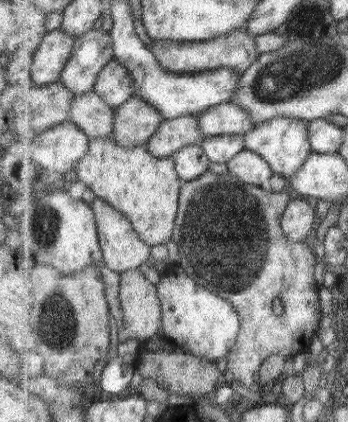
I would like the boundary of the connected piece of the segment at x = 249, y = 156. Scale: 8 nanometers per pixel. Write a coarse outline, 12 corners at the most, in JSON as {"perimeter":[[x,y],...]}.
{"perimeter":[[245,149],[230,172],[264,186],[277,174],[265,156]]}

